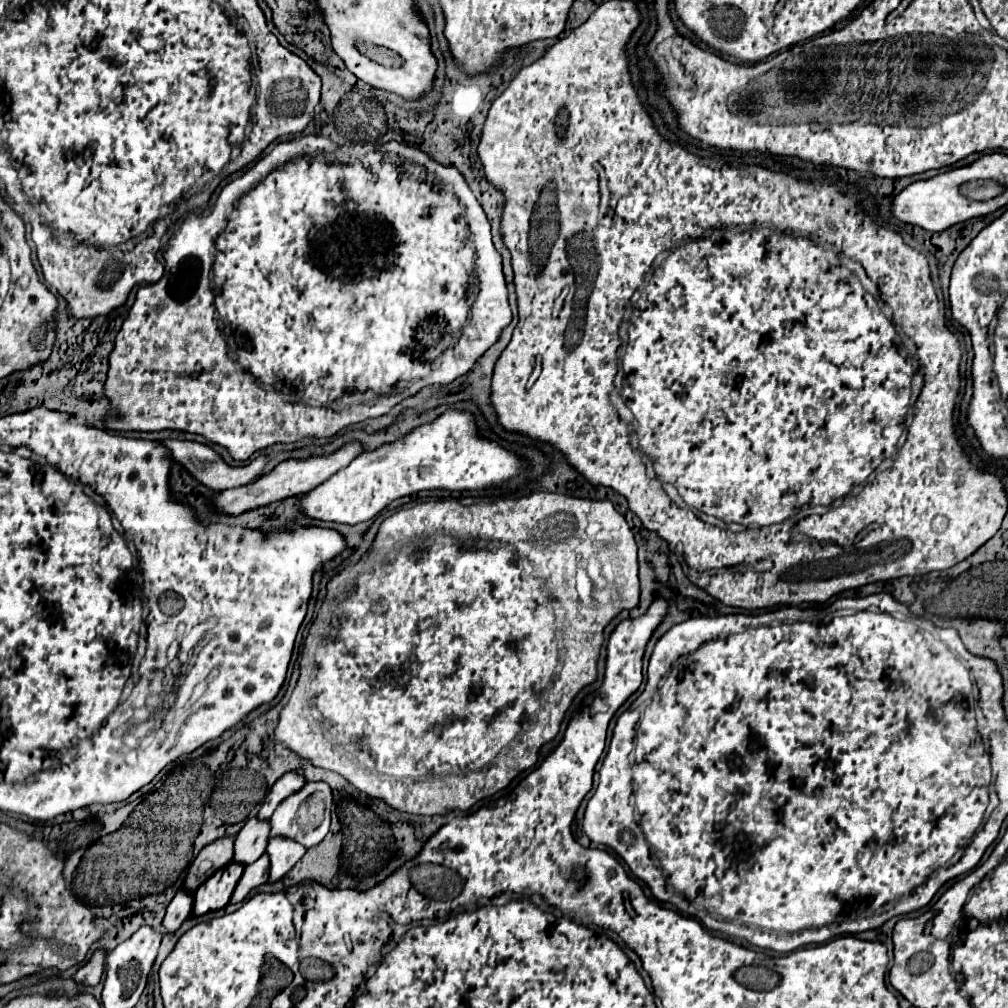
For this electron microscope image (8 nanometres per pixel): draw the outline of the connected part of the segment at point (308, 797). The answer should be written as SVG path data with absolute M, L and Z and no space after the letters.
M306 782L298 792L284 798L276 812L270 818L272 832L270 836L288 836L296 842L304 844L306 848L316 846L324 840L330 830L330 814L332 814L332 788L326 782Z

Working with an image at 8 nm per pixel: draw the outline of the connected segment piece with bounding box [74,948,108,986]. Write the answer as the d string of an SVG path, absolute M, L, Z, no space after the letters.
M104 948L94 950L92 956L90 956L90 960L88 960L84 966L80 966L80 970L76 972L76 976L74 976L76 982L84 982L84 984L90 984L90 986L98 984L100 978L102 978L102 972L104 972L106 954L108 954L108 952L106 952Z

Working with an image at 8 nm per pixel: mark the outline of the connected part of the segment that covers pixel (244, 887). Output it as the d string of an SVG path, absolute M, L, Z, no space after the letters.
M264 854L264 856L260 856L260 860L256 860L256 864L250 864L244 868L244 874L238 880L230 902L244 900L256 886L268 882L268 878L270 878L270 858L268 858L268 854Z

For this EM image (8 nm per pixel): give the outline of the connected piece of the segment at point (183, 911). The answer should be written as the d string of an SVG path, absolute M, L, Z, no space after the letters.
M180 888L174 896L174 900L168 904L168 912L164 916L164 932L174 932L180 928L180 924L192 914L192 900L194 896L190 892L184 892L184 888Z

